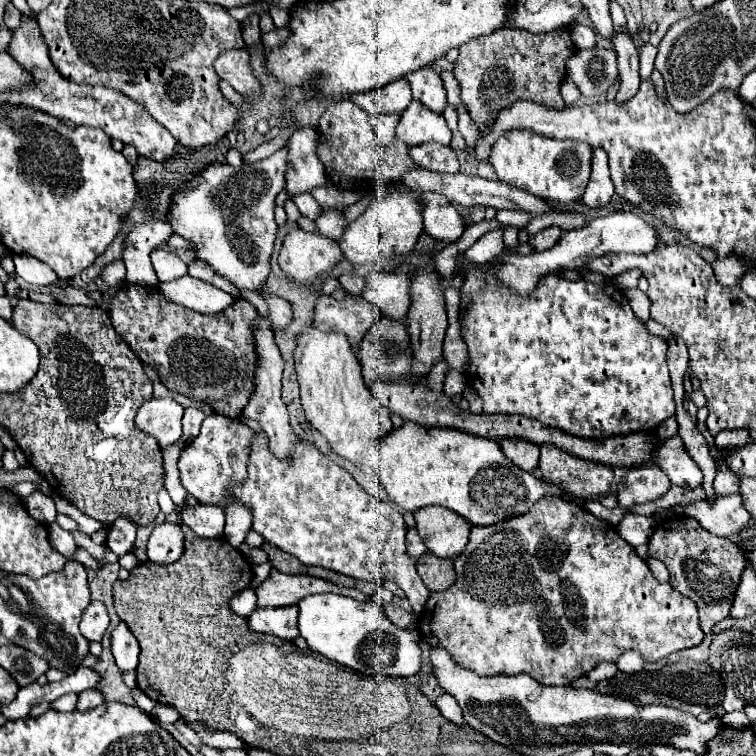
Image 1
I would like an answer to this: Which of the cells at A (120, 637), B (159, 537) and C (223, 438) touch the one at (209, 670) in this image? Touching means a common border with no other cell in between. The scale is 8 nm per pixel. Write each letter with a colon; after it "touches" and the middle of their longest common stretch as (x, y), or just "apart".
A: touches (136, 640)
B: touches (176, 559)
C: touches (229, 542)

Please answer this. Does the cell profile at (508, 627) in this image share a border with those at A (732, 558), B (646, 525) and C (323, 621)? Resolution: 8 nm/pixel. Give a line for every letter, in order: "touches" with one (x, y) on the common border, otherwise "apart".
A: touches (692, 602)
B: touches (623, 538)
C: touches (418, 630)

